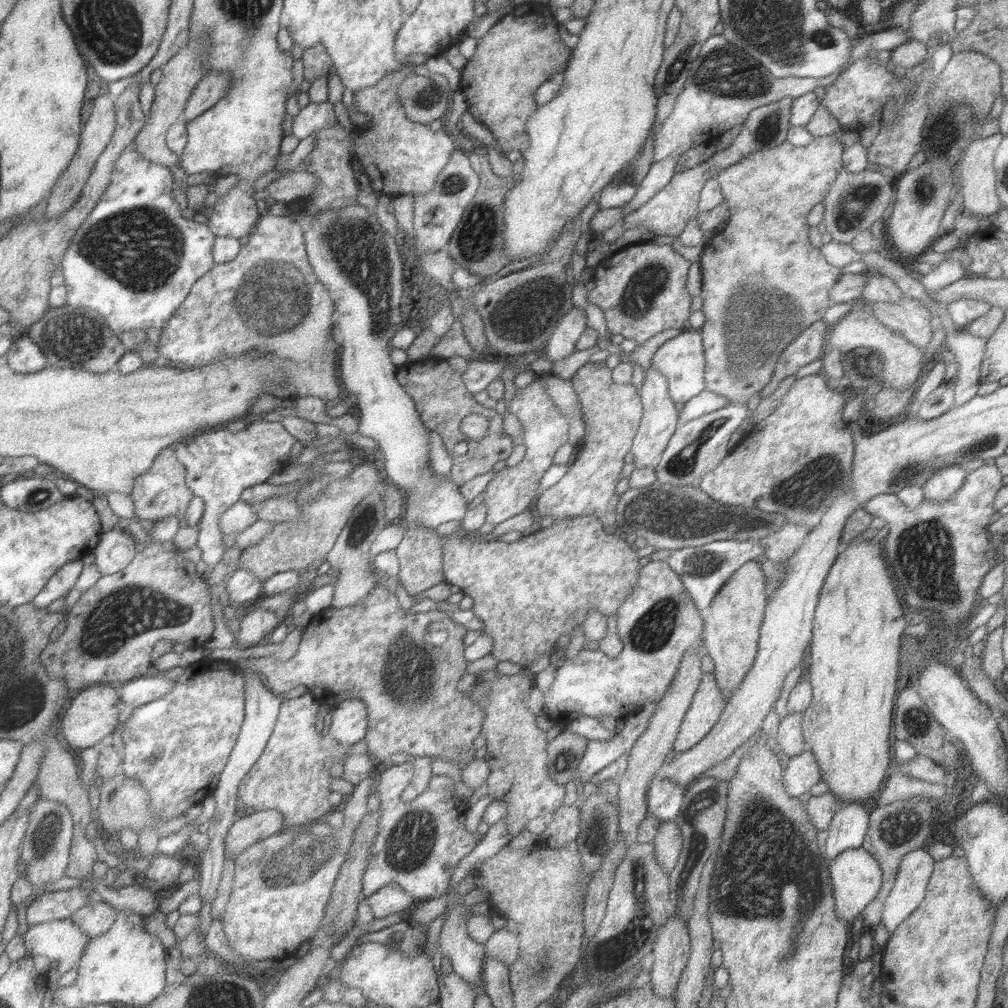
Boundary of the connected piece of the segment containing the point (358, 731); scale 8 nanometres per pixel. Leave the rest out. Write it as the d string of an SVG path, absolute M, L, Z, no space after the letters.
M361 698L345 700L331 714L333 722L329 734L343 744L345 752L349 752L353 746L357 746L361 740L367 738L371 726L371 716L369 716L371 712L365 700Z

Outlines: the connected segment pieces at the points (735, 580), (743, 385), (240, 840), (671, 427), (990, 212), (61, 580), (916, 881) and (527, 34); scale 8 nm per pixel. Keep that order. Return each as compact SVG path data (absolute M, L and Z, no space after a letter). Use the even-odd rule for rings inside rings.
M753 560L745 562L735 574L729 576L727 584L713 598L711 608L703 614L705 628L703 628L701 646L715 664L713 676L715 676L719 694L725 700L725 704L733 696L733 692L739 690L739 686L745 680L747 672L751 670L757 650L759 650L759 632L761 632L763 618L765 618L765 606L769 604L769 596L765 594L767 580L759 566L761 564L757 564Z
M835 134L813 138L807 146L793 146L785 140L781 146L747 154L717 174L731 216L727 226L701 250L701 312L705 322L699 332L705 348L705 390L727 398L729 404L747 402L759 394L771 380L779 352L805 328L821 320L831 306L829 292L841 270L831 266L821 250L809 244L807 216L813 206L827 198L837 174L843 170L843 150Z
M277 810L255 812L237 820L227 834L227 860L241 858L241 854L245 854L251 846L257 846L281 832L287 832L285 818Z
M649 366L645 372L641 398L645 402L645 418L643 418L641 432L635 438L633 462L637 468L653 468L655 470L657 464L661 462L661 454L663 454L667 442L671 440L671 436L679 428L679 410L675 410L675 406L673 406L675 402L669 396L669 384L667 384L665 376L661 376L653 366Z
M1001 132L987 136L987 138L971 140L971 144L967 146L967 150L961 158L961 176L959 176L957 188L963 194L961 212L967 214L967 216L993 218L1001 210L1001 202L999 202L999 196L997 196L997 174L995 174L995 168L993 168L993 158L995 158L995 152L997 152L1001 140L1003 140Z
M75 560L75 562L69 562L67 566L63 566L53 576L53 580L49 582L49 586L45 586L45 590L33 600L33 604L39 606L39 608L47 608L55 600L67 598L67 594L71 590L75 590L75 586L81 582L81 574L85 572L85 566L87 566L85 560Z
M913 850L901 858L897 880L889 896L885 898L881 918L887 934L891 934L901 922L905 922L917 910L917 906L921 906L935 868L933 864L935 862L925 850Z
M527 2L491 28L491 32L477 42L475 56L463 70L463 88L469 112L487 126L495 138L495 146L507 154L511 150L527 152L533 144L529 134L529 120L539 112L537 90L559 72L563 74L573 60L575 50L569 48L559 34L561 22L547 4Z

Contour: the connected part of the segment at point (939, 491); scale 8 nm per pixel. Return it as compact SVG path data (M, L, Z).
M959 464L939 470L937 474L931 474L931 478L923 486L923 498L929 502L941 502L941 500L953 498L965 484L967 474L969 470Z

